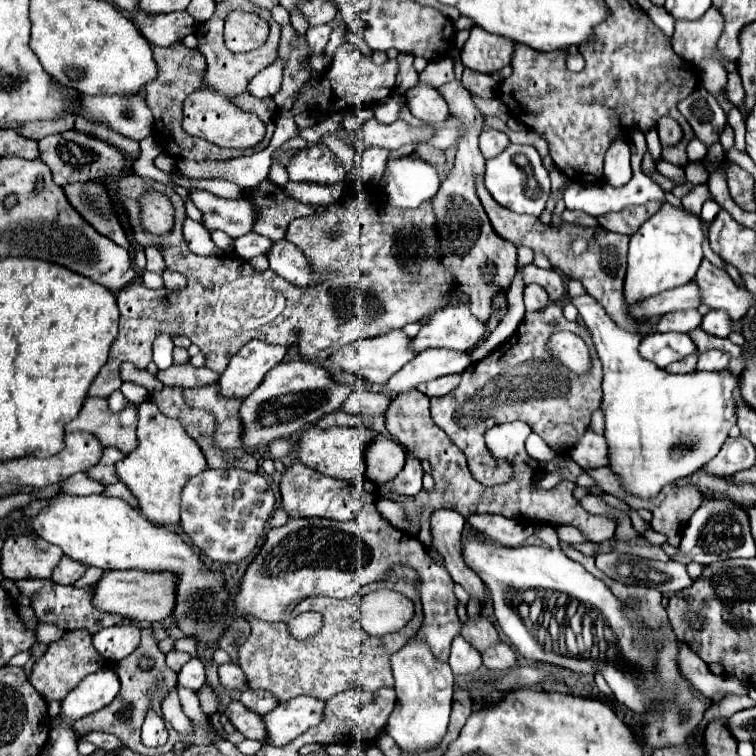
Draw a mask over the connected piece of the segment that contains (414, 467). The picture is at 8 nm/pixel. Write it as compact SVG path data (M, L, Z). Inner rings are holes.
M405 448L405 454L407 454L407 462L405 462L405 468L395 476L395 478L388 483L388 487L401 495L415 496L422 488L423 468L421 466L421 460L409 452Z

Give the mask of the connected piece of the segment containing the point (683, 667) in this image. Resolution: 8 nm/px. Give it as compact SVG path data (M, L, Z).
M681 642L679 646L679 654L677 654L677 666L679 672L683 676L687 676L687 680L691 680L691 684L703 692L707 698L713 698L715 692L731 692L731 694L747 694L747 688L743 682L735 680L733 676L715 676L709 672L707 664L703 660L699 660L699 656L695 652L691 652L691 648Z

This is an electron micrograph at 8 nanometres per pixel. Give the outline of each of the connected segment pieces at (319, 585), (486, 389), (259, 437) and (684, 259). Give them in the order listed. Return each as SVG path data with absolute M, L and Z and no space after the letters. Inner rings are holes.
M365 504L359 516L349 522L299 518L287 520L285 526L269 530L265 544L241 578L233 600L235 610L243 618L255 616L265 622L285 622L285 614L303 598L353 598L365 584L381 582L393 566L409 566L419 574L417 590L423 602L425 618L417 638L431 648L439 662L447 662L451 640L461 632L457 598L453 592L455 582L451 580L445 566L437 564L415 536L397 530L387 520L383 520L375 504Z
M549 304L547 308L525 316L515 336L507 338L487 358L471 364L463 372L461 386L455 392L431 398L431 418L467 456L473 478L483 486L497 486L513 478L513 468L507 460L493 460L483 434L495 424L521 420L527 422L549 448L559 454L569 454L569 448L573 448L575 440L583 436L591 422L591 414L601 404L601 380L601 362L587 328L579 322L569 322L559 304ZM559 330L569 330L581 336L589 346L591 368L585 376L571 372L547 352L547 340Z
M291 360L279 364L279 368L273 368L265 376L263 384L243 400L241 420L245 426L243 434L245 448L263 450L277 438L293 436L293 432L311 426L313 420L317 422L325 414L339 410L353 390L355 390L353 384L335 382L323 366L311 360Z
M663 204L661 210L631 236L629 266L623 284L627 306L633 306L649 296L691 282L703 260L701 244L703 244L701 218L691 212L679 210L671 204Z

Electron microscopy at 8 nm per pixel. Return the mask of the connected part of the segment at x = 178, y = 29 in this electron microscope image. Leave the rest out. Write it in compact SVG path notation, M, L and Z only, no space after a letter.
M187 10L169 12L169 14L147 14L147 12L135 12L133 22L139 28L139 32L149 40L151 46L167 48L179 40L183 40L187 34L191 34L195 28L195 18Z

